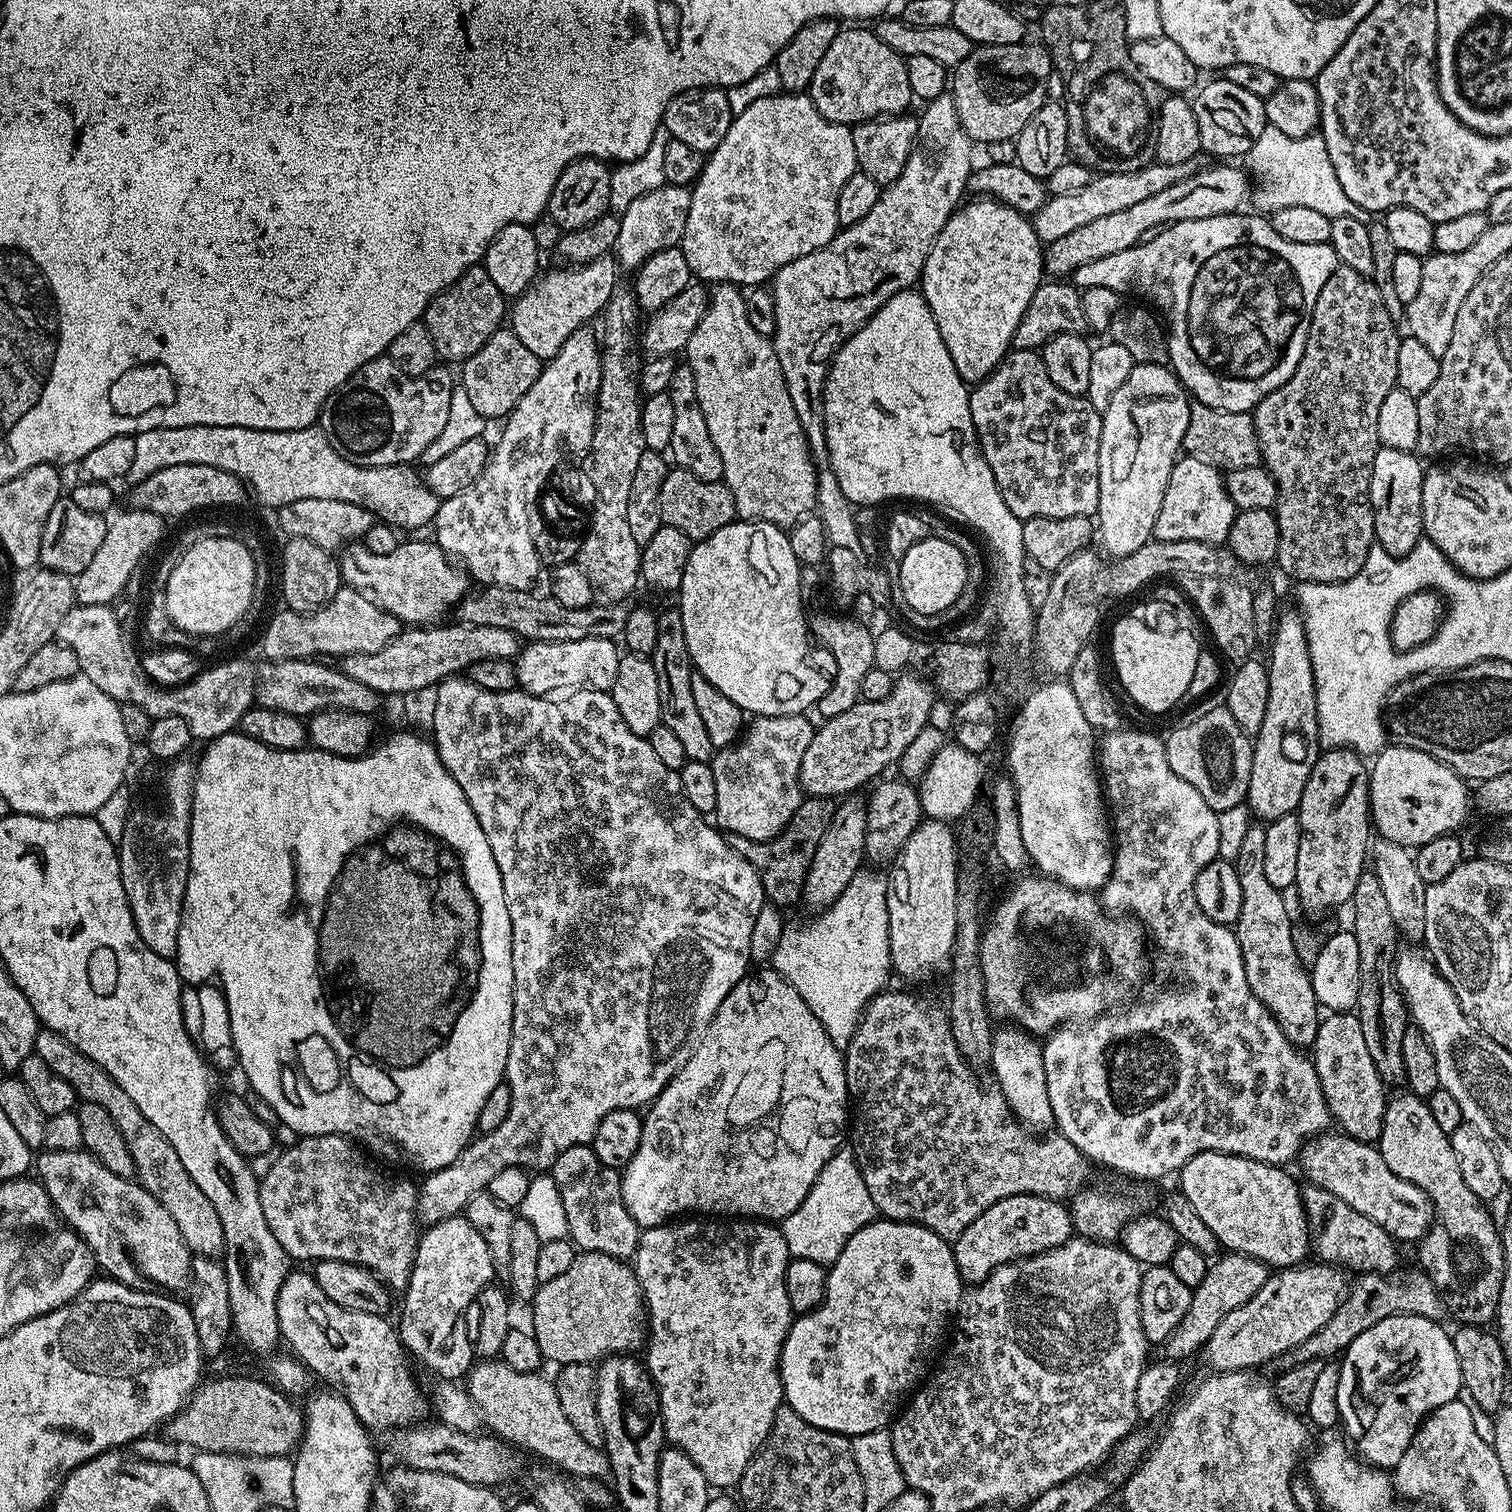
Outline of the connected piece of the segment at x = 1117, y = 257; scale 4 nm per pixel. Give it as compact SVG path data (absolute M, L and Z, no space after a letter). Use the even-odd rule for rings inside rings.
M1237 210L1214 218L1194 218L1167 225L1133 248L1078 266L1070 277L1071 283L1081 290L1106 286L1117 290L1132 287L1140 292L1148 284L1148 292L1154 299L1164 300L1168 296L1172 312L1168 316L1166 335L1176 377L1189 389L1196 388L1203 404L1227 412L1252 412L1266 394L1278 390L1292 376L1291 367L1276 368L1280 355L1291 342L1296 327L1299 324L1301 327L1300 311L1316 301L1334 267L1331 244L1302 246L1302 242L1286 242L1274 230L1271 219L1255 214L1244 220L1242 213Z

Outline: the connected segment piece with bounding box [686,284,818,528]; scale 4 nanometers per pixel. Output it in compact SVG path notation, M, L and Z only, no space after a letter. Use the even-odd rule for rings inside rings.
M717 284L711 289L702 322L698 322L694 334L690 334L686 362L694 370L698 406L702 406L706 430L710 430L710 438L722 457L722 482L730 494L734 494L737 517L791 528L813 513L818 468L798 422L798 414L794 414L794 402L790 402L790 390L786 390L786 378L782 374L776 348L769 337L758 334L758 330L750 326L750 318L746 318L744 292L737 285Z

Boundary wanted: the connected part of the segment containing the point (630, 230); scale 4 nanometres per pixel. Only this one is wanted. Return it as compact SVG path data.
M664 183L658 190L650 190L650 194L642 194L642 198L638 198L631 206L626 206L624 212L619 213L620 229L614 255L621 269L638 270L651 256L658 254L658 250L679 245L682 234L686 230L691 197L691 187Z

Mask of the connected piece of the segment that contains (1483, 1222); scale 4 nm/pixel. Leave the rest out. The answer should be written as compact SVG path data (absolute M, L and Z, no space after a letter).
M1403 1095L1396 1096L1393 1100L1391 1097L1387 1101L1378 1147L1386 1166L1390 1166L1390 1170L1394 1170L1398 1178L1406 1178L1406 1182L1414 1182L1414 1186L1421 1188L1432 1201L1437 1222L1433 1223L1423 1240L1419 1241L1419 1267L1424 1269L1424 1273L1434 1282L1434 1286L1441 1291L1445 1229L1451 1237L1473 1240L1473 1243L1481 1247L1481 1255L1484 1256L1484 1263L1488 1264L1488 1268L1492 1268L1492 1272L1504 1272L1502 1242L1497 1221L1492 1221L1491 1214L1484 1209L1487 1207L1476 1197L1474 1190L1466 1186L1449 1133L1442 1131L1438 1122L1434 1122L1434 1114L1430 1114L1427 1103L1421 1097Z

